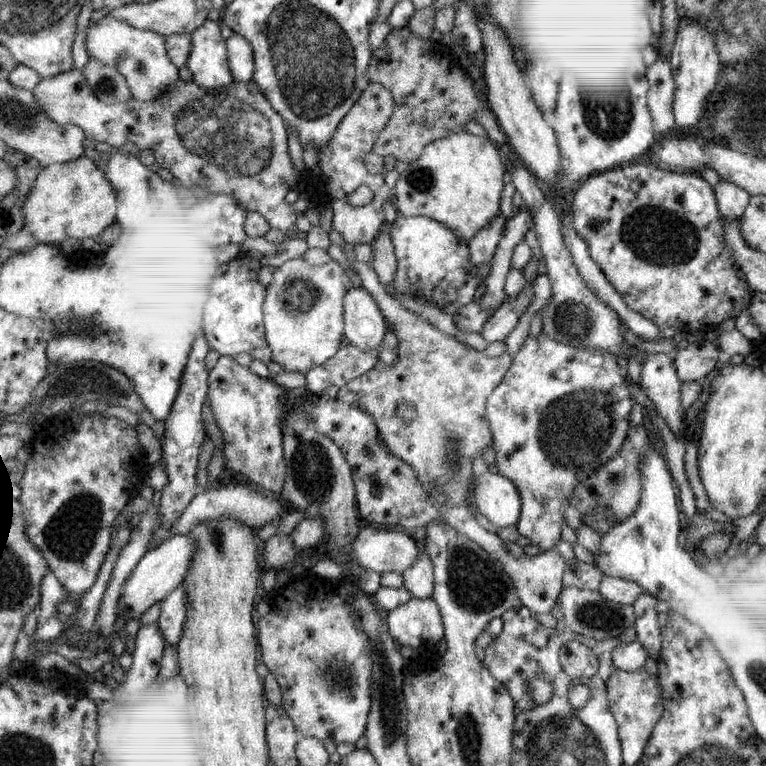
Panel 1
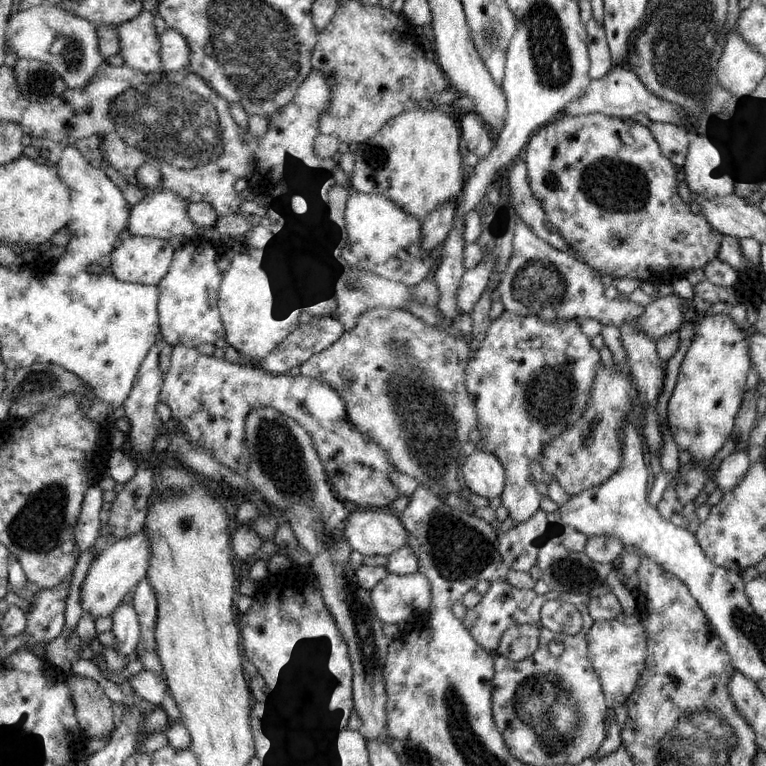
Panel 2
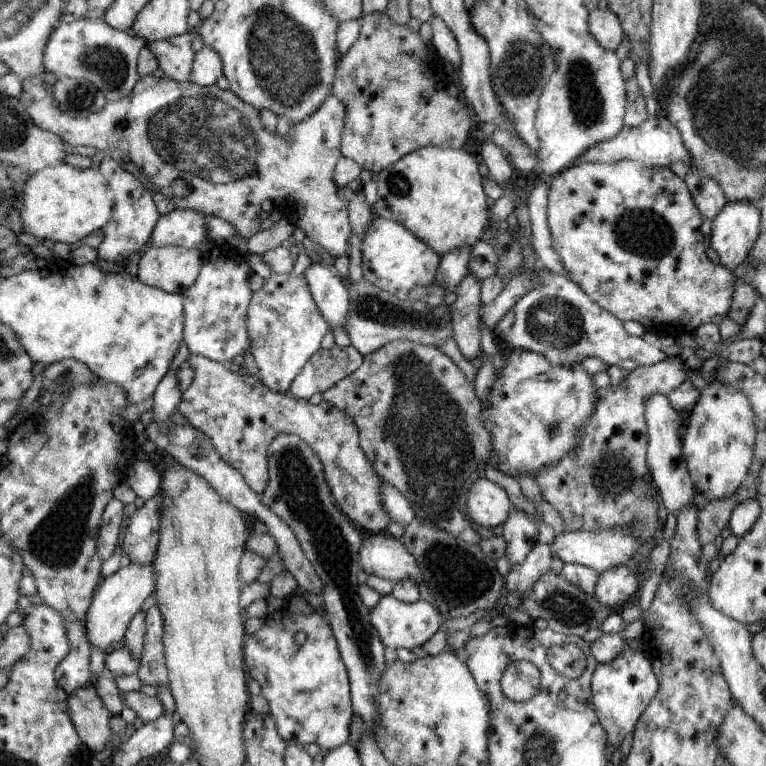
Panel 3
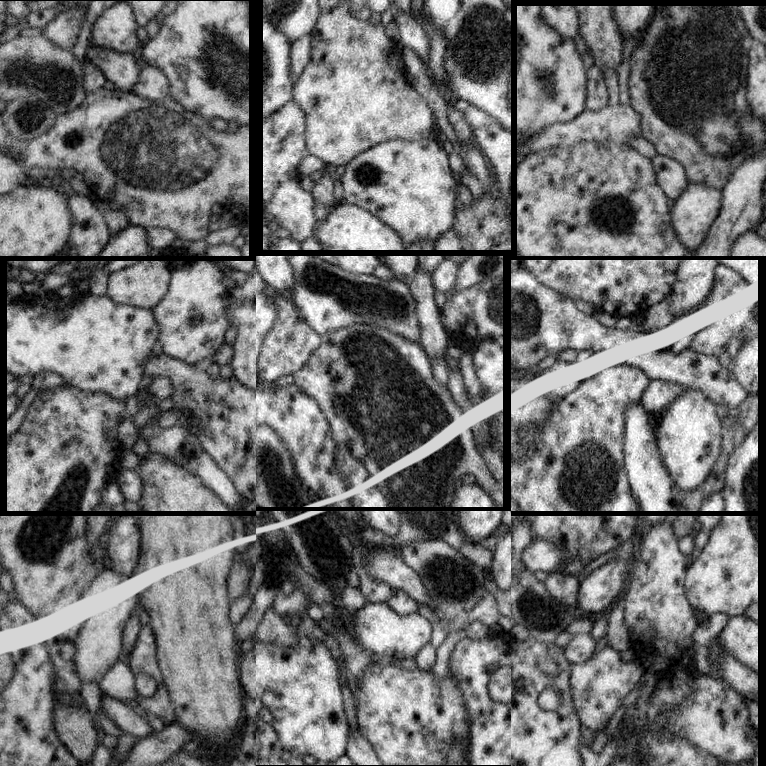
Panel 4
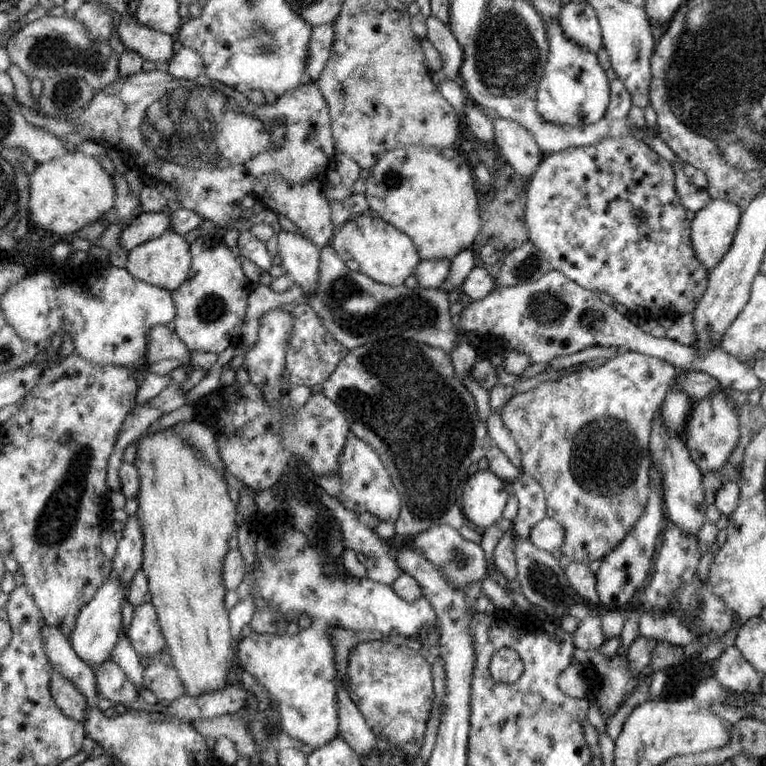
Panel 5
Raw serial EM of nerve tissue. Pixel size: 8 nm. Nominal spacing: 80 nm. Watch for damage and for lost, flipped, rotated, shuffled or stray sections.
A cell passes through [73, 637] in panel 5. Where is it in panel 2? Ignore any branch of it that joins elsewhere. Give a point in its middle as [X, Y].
[117, 570]

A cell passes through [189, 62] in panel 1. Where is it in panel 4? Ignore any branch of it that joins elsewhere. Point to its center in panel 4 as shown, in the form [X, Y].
[121, 68]

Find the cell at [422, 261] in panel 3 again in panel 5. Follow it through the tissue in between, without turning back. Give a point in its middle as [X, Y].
[368, 245]

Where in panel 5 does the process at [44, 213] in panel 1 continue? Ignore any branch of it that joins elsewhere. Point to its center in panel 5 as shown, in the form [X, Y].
[72, 190]

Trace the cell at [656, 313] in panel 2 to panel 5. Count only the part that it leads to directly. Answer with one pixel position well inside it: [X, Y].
[586, 437]

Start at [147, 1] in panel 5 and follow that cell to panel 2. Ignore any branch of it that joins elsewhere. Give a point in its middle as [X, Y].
[120, 0]

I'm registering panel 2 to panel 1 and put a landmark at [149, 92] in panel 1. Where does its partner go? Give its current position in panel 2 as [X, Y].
[85, 85]

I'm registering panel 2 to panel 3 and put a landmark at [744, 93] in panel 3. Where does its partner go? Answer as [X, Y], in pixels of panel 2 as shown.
[693, 37]

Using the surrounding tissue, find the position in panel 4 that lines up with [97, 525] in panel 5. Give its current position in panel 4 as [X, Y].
[88, 529]

